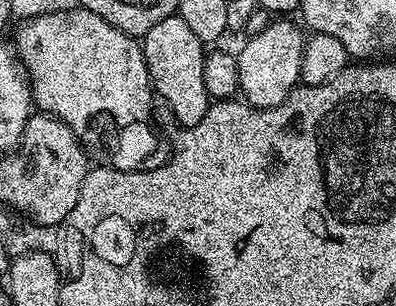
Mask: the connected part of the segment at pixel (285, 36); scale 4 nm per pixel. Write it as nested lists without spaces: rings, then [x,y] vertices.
[[[271,20],[263,31],[252,34],[248,42],[237,50],[239,59],[239,88],[242,101],[257,110],[268,110],[281,104],[289,92],[300,85],[301,60],[303,59],[302,34],[291,20]]]

